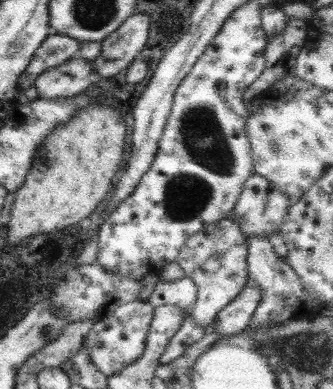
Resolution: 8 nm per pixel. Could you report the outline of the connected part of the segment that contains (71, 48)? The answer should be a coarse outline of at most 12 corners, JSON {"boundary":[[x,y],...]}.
{"boundary":[[48,35],[22,73],[18,90],[71,60],[82,41]]}

